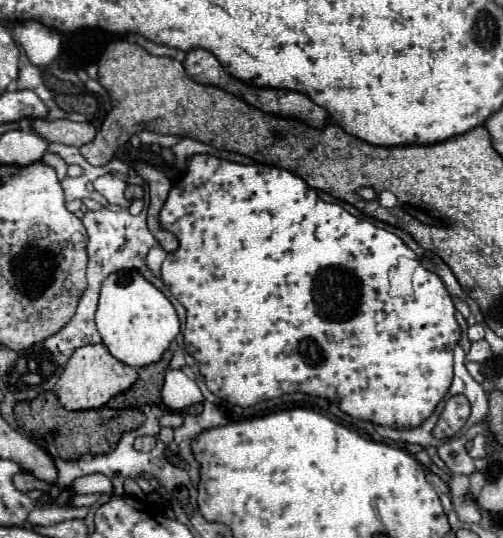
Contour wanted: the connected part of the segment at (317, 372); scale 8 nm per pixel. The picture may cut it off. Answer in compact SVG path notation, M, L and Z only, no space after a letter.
M202 154L192 156L188 174L178 186L170 190L170 196L160 212L160 222L162 228L170 230L180 240L180 248L168 254L162 264L162 280L178 298L178 302L184 304L184 308L188 310L184 346L198 360L200 374L204 376L206 386L214 396L224 398L228 404L248 408L288 392L304 392L330 400L352 418L370 420L374 424L398 430L412 430L418 428L436 410L436 404L448 392L453 379L453 349L460 340L460 326L454 318L454 302L446 292L442 280L434 272L417 267L412 276L411 293L404 297L388 294L388 270L400 256L398 244L402 246L404 242L396 234L376 228L364 218L352 216L342 206L320 200L314 188L310 188L304 180L290 174L288 170L264 164L244 166Z

